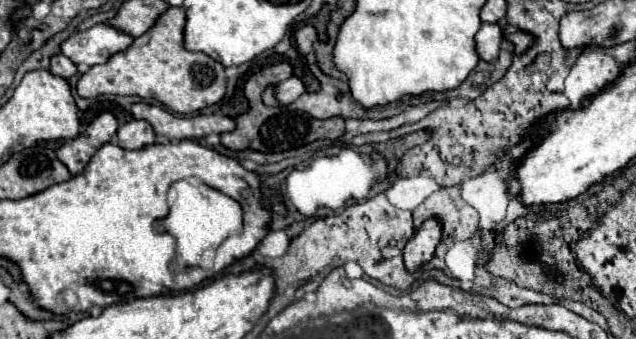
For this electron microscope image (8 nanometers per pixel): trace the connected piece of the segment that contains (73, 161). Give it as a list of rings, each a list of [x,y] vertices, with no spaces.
[[[102,113],[100,117],[96,117],[96,119],[88,125],[88,129],[86,129],[80,137],[76,137],[76,139],[64,143],[64,145],[56,151],[56,155],[58,155],[58,159],[68,167],[68,171],[70,171],[72,175],[78,175],[78,173],[84,171],[84,167],[88,165],[88,161],[92,159],[92,155],[94,155],[104,143],[112,141],[112,137],[116,135],[116,131],[118,131],[118,121],[116,121],[116,117],[114,117],[112,113]]]

